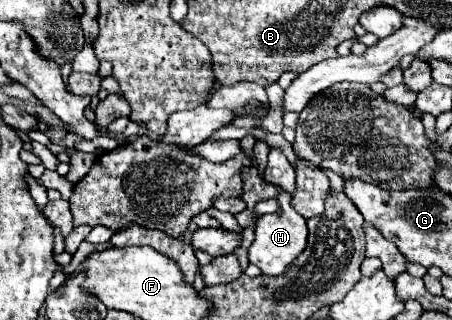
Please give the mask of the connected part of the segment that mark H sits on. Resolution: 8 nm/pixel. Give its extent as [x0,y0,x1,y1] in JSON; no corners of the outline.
[249,188,307,276]

